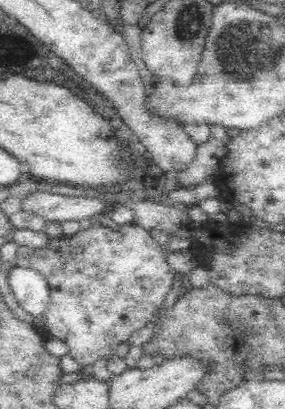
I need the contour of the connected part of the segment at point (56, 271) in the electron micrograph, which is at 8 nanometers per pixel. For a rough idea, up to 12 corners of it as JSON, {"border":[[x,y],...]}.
{"border":[[150,229],[19,245],[46,336],[93,372],[172,290]]}

